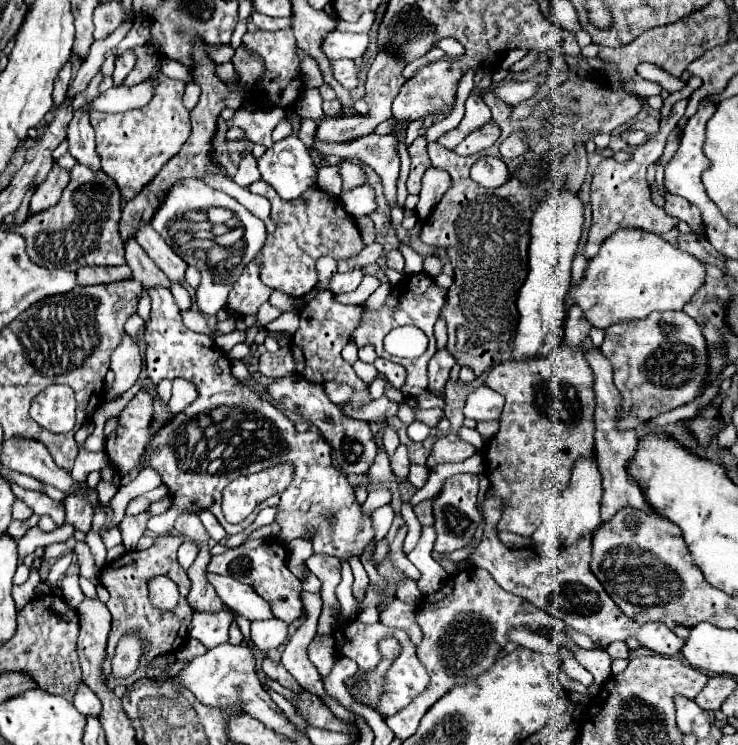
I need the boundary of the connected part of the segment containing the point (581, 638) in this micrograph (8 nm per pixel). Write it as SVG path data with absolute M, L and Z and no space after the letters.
M566 626L565 631L568 637L570 637L579 647L583 649L590 650L600 648L596 644L594 644L594 642L590 640L588 636L580 634L579 632L577 632L573 628L570 628L569 626Z

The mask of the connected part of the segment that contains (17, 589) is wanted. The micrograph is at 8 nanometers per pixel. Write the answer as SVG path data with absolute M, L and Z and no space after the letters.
M30 569L29 579L23 585L13 586L12 595L18 611L35 598L34 588L40 581L39 572L36 569Z

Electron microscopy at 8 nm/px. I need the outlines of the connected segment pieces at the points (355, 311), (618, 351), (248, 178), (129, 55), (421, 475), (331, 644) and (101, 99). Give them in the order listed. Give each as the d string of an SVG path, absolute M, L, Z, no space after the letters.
M318 292L318 296L304 304L298 314L300 314L300 326L292 336L292 356L298 366L298 374L312 382L312 384L326 384L326 382L336 382L336 384L348 384L354 388L352 398L346 402L350 408L358 410L364 404L372 402L370 396L370 386L354 372L354 368L340 356L342 348L348 344L352 338L352 332L358 328L362 320L362 306L346 306L334 300L332 292Z
M668 310L654 312L646 320L628 320L622 324L614 324L606 330L604 344L600 352L614 366L614 384L622 392L624 398L624 414L618 422L620 428L636 428L640 422L650 420L662 412L670 412L682 404L692 402L704 390L708 382L708 348L702 334L702 328L684 312L684 310Z
M244 154L242 160L240 160L240 166L238 166L238 172L234 176L234 182L238 186L244 186L248 188L252 182L256 182L260 178L260 172L256 168L256 158L252 154Z
M126 50L124 54L120 54L120 56L116 56L116 80L114 80L114 84L118 86L118 84L122 84L122 80L124 80L124 76L134 68L134 62L136 62L136 56L134 56L134 52L132 50Z
M410 466L410 474L408 474L408 480L416 486L416 488L422 488L428 480L428 468L426 466Z
M326 638L326 640L312 640L312 644L308 646L308 656L310 662L320 670L322 678L326 678L334 666L336 660L336 642L334 638Z
M148 82L136 84L132 88L126 86L112 86L110 90L98 94L92 102L86 104L86 112L94 110L106 110L106 112L124 112L130 108L140 108L146 106L146 102L152 96L152 86Z

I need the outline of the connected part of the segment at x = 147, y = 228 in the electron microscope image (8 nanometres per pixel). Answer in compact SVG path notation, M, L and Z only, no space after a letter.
M142 224L136 234L134 234L136 242L144 248L144 252L156 262L156 266L174 282L182 284L182 276L184 270L188 268L186 262L162 240L162 236L150 226L150 224Z

